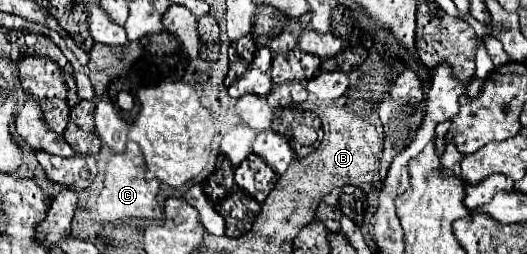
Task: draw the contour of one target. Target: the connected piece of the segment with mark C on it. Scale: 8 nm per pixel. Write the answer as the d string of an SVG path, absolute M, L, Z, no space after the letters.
M127 142L125 152L113 154L107 164L105 174L105 186L97 200L97 212L103 220L115 222L125 218L149 218L149 220L161 220L163 212L157 204L157 192L159 192L159 180L145 180L145 160L143 152L139 152L139 146L135 142Z

